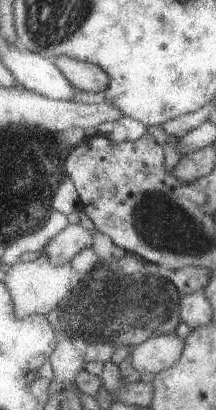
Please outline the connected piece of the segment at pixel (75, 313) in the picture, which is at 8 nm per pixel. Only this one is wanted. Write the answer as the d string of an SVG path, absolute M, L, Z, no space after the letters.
M133 253L120 259L100 260L95 270L78 277L77 285L57 305L60 311L58 320L62 325L61 335L78 338L93 343L114 343L117 346L137 346L155 335L169 334L181 322L178 306L182 295L176 291L174 284L164 274L162 268L152 264Z

